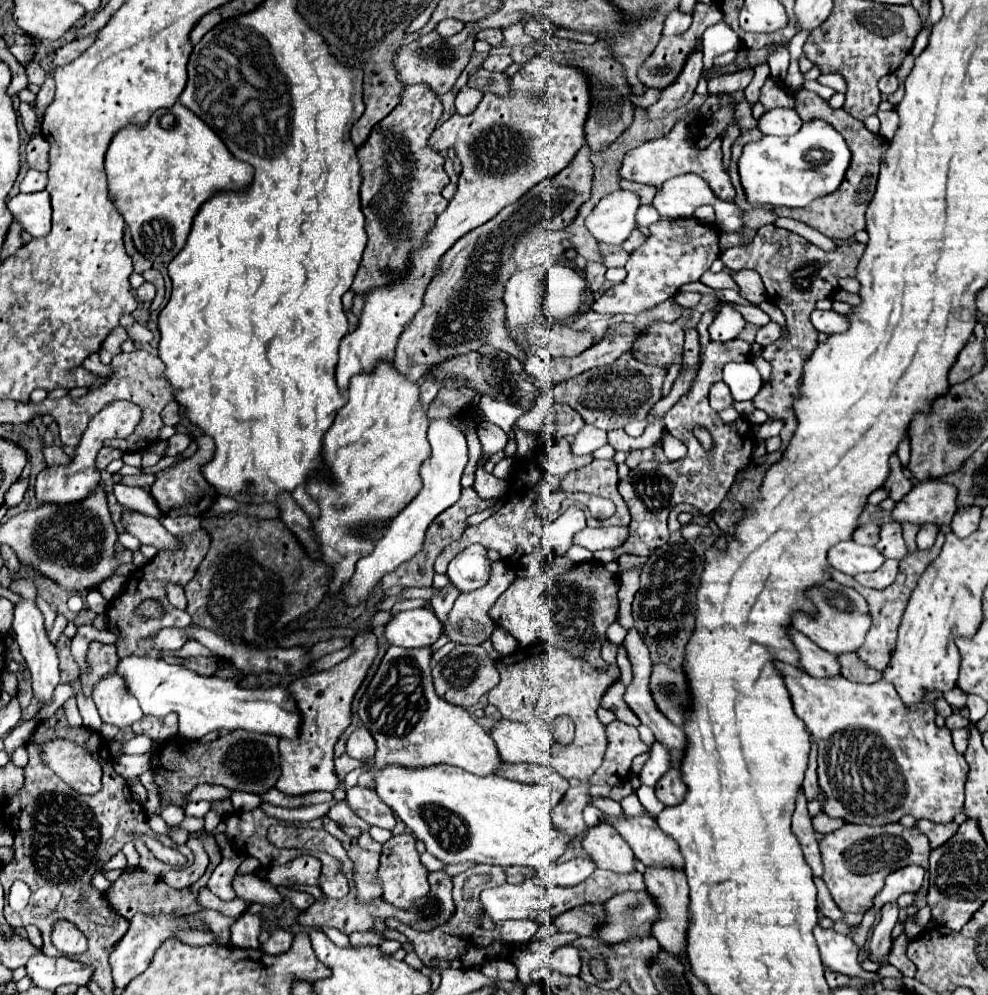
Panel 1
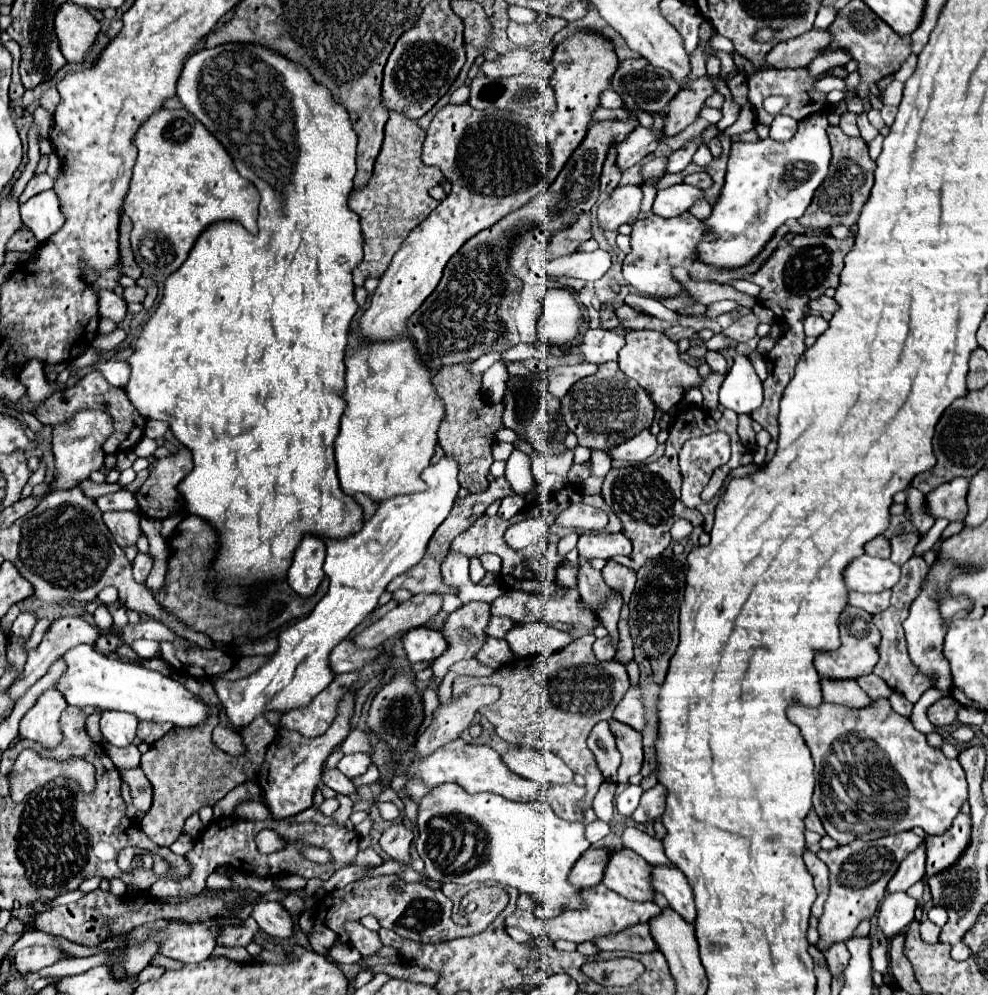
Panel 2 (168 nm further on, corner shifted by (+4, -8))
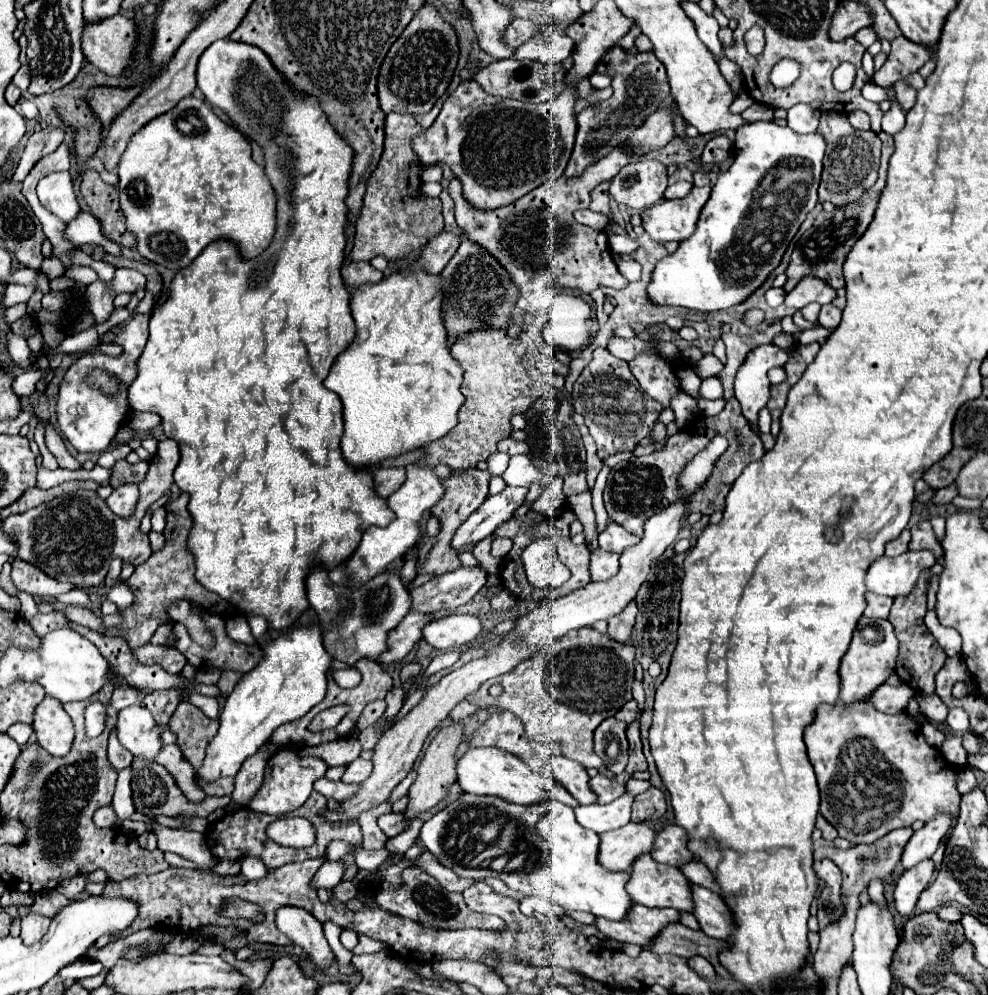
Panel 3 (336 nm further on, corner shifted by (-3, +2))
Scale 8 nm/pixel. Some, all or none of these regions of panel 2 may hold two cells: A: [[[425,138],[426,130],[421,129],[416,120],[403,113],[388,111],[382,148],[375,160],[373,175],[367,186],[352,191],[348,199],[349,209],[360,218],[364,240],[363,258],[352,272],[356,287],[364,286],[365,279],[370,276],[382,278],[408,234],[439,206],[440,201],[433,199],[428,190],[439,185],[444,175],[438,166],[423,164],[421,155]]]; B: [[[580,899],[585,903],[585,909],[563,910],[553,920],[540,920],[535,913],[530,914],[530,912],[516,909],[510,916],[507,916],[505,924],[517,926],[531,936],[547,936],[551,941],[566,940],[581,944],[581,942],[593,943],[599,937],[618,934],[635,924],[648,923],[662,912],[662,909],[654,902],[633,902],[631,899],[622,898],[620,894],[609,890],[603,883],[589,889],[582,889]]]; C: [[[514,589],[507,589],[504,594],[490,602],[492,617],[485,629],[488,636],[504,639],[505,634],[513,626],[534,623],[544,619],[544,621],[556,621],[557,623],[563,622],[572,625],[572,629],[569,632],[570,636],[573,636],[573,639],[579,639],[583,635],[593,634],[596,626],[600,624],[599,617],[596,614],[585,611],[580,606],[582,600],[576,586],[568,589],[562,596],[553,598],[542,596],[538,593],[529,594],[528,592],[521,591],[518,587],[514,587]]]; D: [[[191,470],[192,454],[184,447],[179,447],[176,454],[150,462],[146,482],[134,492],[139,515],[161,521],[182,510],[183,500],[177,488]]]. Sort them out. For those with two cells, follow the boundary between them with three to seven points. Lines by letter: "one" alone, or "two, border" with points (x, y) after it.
A: one
B: one
C: two, border (492, 615), (504, 615), (516, 624)
D: one

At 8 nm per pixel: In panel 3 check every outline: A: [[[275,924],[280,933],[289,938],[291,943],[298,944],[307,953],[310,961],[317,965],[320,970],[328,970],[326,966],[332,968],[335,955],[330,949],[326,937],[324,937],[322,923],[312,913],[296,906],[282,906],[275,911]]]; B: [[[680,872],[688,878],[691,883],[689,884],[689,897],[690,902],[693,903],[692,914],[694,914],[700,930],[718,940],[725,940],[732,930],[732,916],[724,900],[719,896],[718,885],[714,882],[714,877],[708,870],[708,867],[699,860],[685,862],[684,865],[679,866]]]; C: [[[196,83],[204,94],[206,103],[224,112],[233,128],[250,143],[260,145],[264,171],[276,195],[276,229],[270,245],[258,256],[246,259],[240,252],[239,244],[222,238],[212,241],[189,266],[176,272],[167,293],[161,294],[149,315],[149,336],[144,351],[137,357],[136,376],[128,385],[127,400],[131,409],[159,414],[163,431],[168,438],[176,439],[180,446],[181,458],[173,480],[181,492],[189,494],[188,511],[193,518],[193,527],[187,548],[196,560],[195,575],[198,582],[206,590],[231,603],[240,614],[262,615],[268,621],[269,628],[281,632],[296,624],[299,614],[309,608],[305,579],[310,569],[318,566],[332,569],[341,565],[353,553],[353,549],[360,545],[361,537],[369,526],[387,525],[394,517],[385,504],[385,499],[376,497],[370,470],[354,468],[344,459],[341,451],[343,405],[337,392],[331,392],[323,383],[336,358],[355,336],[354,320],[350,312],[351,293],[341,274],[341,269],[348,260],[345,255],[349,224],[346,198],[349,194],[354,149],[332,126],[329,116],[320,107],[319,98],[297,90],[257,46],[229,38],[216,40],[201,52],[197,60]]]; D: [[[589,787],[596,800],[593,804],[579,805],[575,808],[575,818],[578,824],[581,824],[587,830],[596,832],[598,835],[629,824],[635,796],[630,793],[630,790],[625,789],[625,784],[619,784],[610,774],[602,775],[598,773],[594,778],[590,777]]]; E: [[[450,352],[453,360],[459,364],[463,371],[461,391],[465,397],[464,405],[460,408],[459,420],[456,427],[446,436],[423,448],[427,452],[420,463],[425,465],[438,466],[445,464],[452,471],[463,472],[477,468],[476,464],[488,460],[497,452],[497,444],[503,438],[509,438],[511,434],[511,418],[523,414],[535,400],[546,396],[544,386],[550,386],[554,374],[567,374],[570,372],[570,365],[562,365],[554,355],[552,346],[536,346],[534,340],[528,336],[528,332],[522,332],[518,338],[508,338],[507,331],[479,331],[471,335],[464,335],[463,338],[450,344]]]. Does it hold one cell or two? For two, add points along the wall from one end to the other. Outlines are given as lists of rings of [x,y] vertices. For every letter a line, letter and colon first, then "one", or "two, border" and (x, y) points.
A: one
B: two, border (691, 883), (703, 884), (718, 893)
C: one
D: two, border (625, 789), (618, 797), (608, 803), (594, 803)
E: one

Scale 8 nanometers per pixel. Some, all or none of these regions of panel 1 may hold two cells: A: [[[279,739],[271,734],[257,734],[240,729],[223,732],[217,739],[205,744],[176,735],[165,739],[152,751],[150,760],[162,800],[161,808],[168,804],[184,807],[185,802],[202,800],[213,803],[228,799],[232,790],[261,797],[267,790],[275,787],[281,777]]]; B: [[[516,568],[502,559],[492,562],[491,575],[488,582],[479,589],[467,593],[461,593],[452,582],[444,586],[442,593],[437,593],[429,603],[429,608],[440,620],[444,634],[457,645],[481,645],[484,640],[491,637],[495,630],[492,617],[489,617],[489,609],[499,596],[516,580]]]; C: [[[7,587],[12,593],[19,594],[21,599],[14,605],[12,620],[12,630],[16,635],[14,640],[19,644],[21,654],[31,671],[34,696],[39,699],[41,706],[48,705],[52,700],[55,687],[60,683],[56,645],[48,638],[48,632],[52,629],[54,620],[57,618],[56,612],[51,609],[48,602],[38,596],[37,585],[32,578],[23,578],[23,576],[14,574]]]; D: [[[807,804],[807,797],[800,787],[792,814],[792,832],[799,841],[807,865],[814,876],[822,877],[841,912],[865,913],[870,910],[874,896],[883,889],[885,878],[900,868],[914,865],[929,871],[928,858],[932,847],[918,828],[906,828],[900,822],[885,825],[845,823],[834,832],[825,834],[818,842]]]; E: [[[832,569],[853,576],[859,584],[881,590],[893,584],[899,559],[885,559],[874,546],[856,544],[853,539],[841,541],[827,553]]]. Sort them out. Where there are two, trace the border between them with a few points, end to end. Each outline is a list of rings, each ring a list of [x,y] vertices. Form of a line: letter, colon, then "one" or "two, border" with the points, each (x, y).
A: two, border (231, 791), (224, 785), (208, 782), (199, 783), (186, 795), (186, 801)
B: two, border (462, 593), (453, 602), (445, 617), (443, 627)
C: two, border (38, 596), (36, 598), (36, 607), (43, 617), (43, 626), (47, 632)
D: two, border (818, 842), (817, 847), (822, 863), (822, 876)
E: two, border (886, 559), (871, 572), (860, 572), (853, 576)

